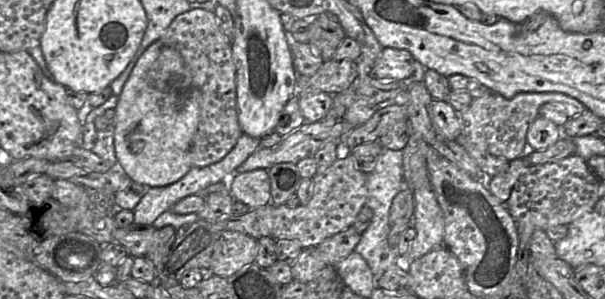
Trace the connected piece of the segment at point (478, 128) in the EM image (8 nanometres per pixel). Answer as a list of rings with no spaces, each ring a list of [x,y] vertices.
[[[489,91],[480,98],[473,98],[468,109],[460,114],[462,134],[478,149],[512,161],[524,156],[528,150],[528,129],[536,117],[540,115],[540,107],[549,102],[561,103],[565,107],[569,119],[587,109],[576,98],[560,92],[522,92],[508,99]]]

